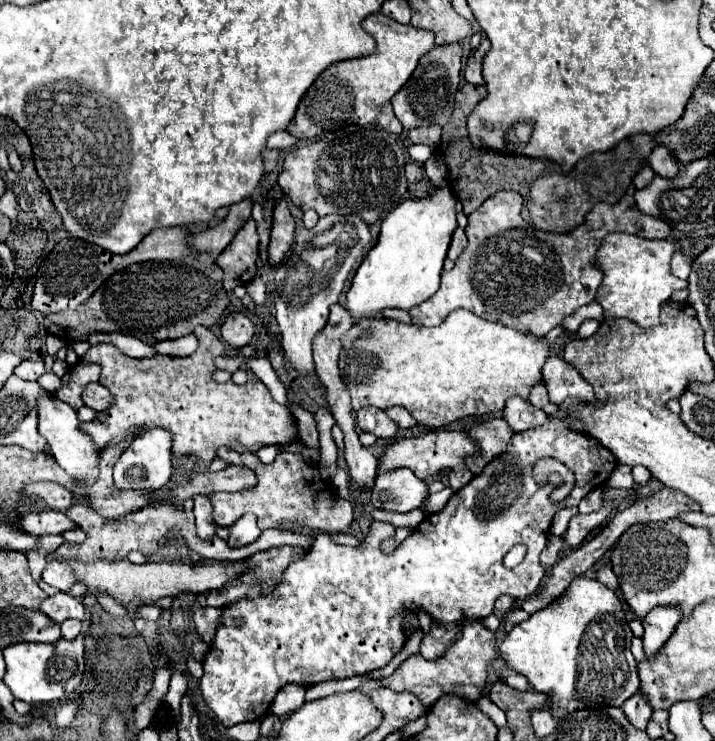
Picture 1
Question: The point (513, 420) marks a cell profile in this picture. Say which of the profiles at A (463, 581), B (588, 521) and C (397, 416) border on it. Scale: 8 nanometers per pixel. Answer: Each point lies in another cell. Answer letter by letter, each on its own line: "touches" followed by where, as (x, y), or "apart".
A: touches (532, 427)
B: apart
C: apart

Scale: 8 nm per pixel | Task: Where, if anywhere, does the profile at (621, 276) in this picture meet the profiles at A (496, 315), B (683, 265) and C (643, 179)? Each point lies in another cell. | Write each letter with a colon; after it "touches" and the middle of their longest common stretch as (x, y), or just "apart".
A: touches (624, 233)
B: touches (670, 268)
C: apart

